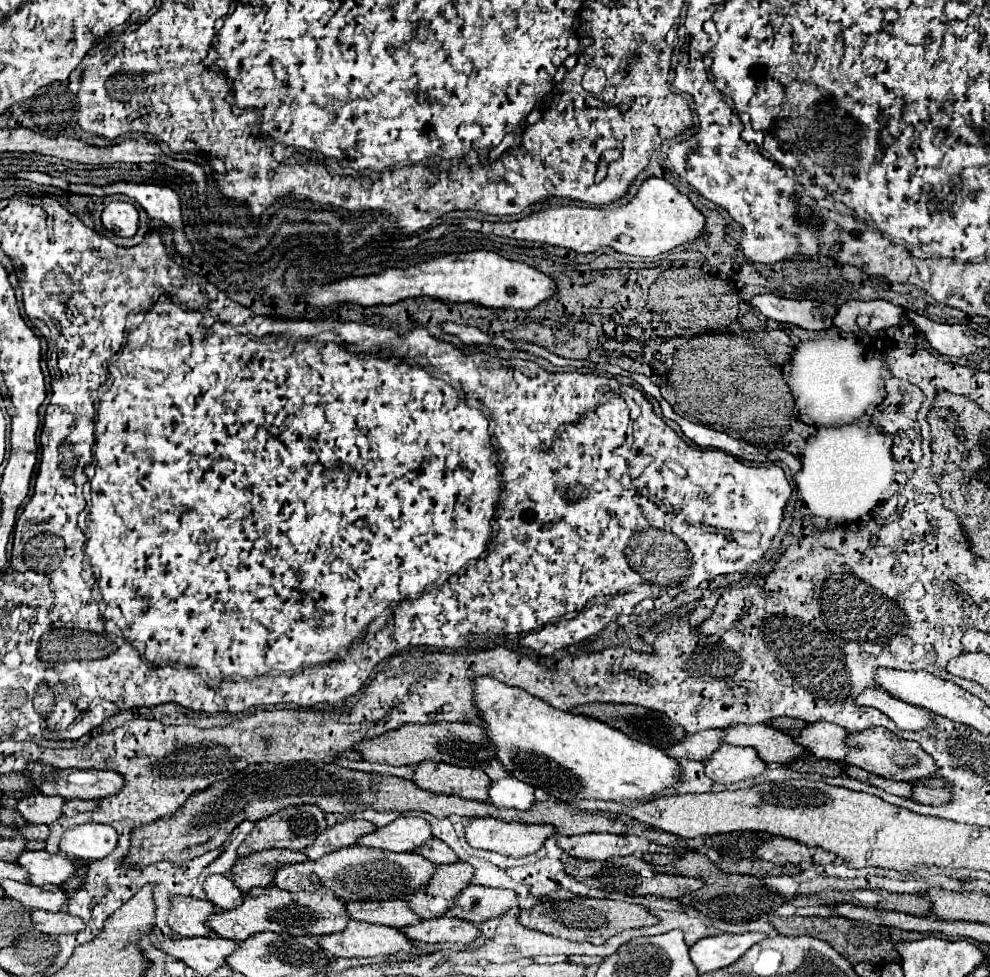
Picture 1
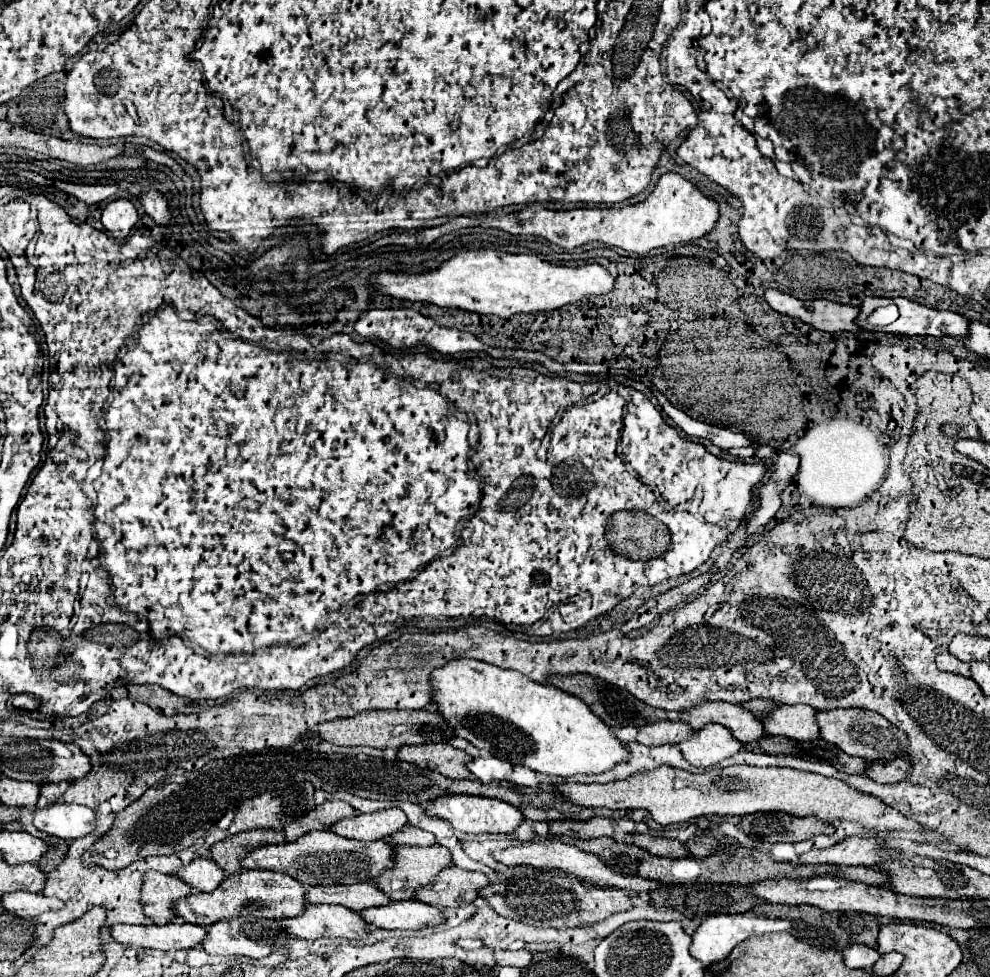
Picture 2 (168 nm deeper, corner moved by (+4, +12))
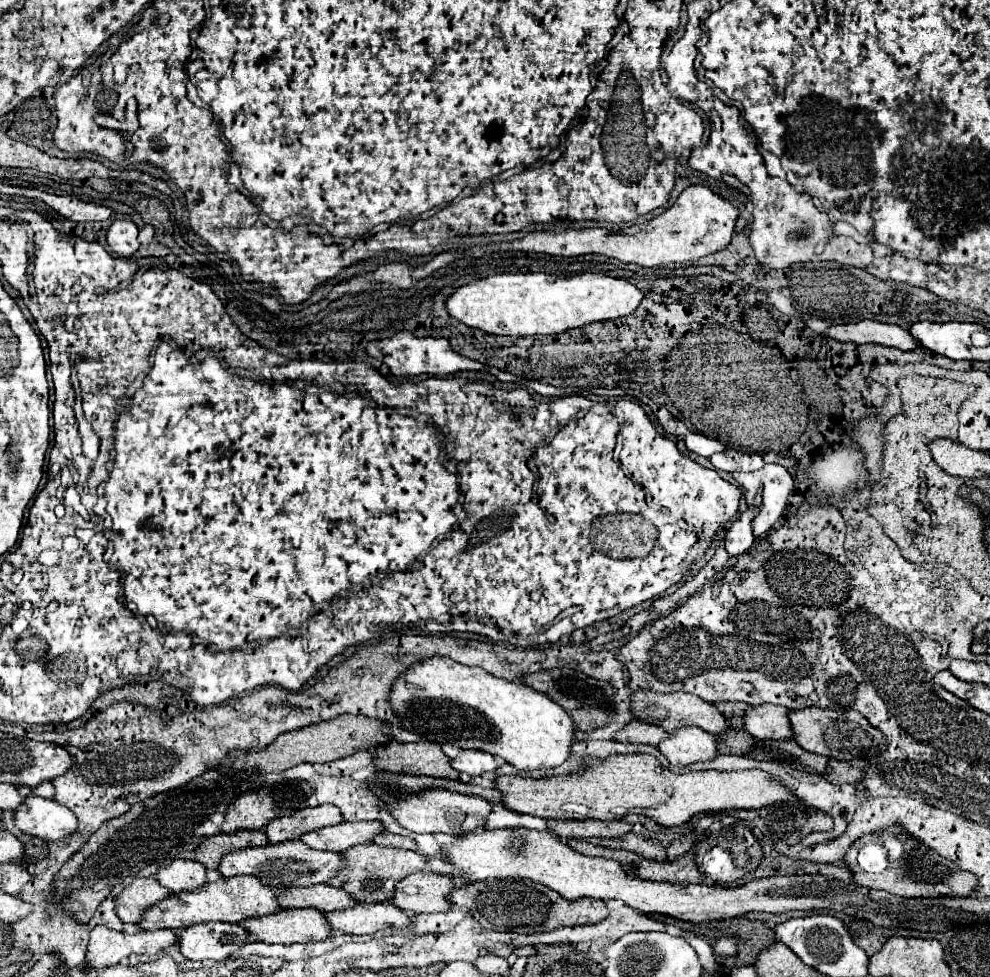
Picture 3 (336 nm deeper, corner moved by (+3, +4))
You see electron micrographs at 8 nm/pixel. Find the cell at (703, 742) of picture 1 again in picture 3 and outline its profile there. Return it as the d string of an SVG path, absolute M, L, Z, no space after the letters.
M631 721L623 731L617 733L617 741L623 743L647 743L647 745L657 745L663 739L667 739L667 731L649 725L649 723L639 723L639 721Z

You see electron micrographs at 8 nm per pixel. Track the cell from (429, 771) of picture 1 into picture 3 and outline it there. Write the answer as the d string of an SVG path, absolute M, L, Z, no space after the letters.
M397 743L381 745L375 749L375 765L381 771L427 775L443 779L459 779L459 773L451 767L451 759L441 751L437 743Z

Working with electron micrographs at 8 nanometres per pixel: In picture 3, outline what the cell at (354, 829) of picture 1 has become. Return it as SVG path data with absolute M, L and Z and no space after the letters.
M317 805L307 807L303 811L297 811L289 817L279 817L267 825L267 837L269 843L283 843L289 839L299 839L301 835L309 831L317 831L321 827L339 825L343 821L343 815L339 807L335 805Z

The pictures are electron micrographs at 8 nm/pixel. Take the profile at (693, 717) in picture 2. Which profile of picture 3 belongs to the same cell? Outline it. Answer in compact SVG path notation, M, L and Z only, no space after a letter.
M635 691L631 697L631 709L639 721L663 727L667 733L675 733L679 727L693 727L693 725L697 725L713 735L725 733L729 729L725 715L719 713L715 705L711 705L711 703L691 695L691 693L661 695L661 693L651 693L651 691Z

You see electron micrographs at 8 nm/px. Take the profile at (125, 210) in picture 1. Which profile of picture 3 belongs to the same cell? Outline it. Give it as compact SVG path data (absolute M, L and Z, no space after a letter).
M115 219L113 225L107 231L107 243L111 247L111 251L119 257L129 257L139 249L139 241L137 241L137 225L133 221L123 221L123 219Z

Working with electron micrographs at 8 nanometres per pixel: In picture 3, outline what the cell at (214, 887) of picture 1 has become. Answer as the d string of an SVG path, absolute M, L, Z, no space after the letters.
M173 861L171 867L165 867L157 873L157 881L171 889L173 893L183 893L183 891L197 891L199 887L203 887L207 883L207 869L203 867L203 863L199 861Z

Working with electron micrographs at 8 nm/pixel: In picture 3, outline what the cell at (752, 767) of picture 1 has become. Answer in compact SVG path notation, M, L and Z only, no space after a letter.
M683 727L671 733L669 739L657 745L657 749L669 759L671 765L677 765L677 767L715 759L715 755L719 753L715 735L699 727Z

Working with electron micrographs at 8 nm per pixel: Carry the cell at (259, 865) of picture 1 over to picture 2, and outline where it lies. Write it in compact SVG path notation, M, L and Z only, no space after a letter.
M252 829L252 831L230 835L224 841L214 843L210 847L210 855L220 869L224 869L226 873L234 873L242 869L238 859L242 859L242 855L246 855L250 849L258 849L262 845L282 843L282 841L284 841L284 835L276 829Z

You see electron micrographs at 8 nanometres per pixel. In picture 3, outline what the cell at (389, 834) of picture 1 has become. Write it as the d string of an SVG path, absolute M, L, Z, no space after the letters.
M343 821L333 827L323 827L323 829L305 833L301 841L305 841L313 849L343 853L355 845L373 841L373 837L379 835L381 831L383 831L383 825L379 821L359 821L359 823Z

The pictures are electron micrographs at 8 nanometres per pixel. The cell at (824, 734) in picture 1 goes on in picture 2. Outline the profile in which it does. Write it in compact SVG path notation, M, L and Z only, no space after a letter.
M780 705L762 721L768 735L782 735L790 739L820 739L816 725L816 709L810 705Z

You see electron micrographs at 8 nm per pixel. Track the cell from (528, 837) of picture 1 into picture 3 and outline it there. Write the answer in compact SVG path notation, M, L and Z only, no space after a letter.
M431 789L431 791L425 791L423 795L417 795L417 797L399 799L395 803L387 805L387 809L409 831L415 831L415 833L449 833L449 835L461 837L461 835L475 833L477 829L485 827L487 815L491 813L491 803L485 801L483 797L471 797L471 795L463 795L463 793Z

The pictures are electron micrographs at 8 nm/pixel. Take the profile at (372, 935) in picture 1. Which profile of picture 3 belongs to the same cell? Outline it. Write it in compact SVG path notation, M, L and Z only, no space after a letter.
M283 909L267 917L247 919L243 925L265 943L317 943L333 935L325 913L315 909Z

